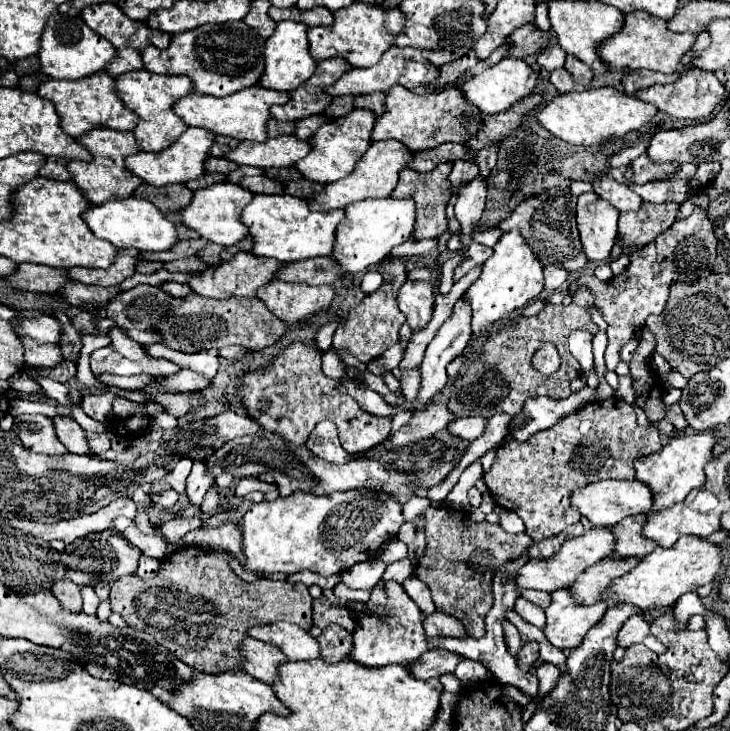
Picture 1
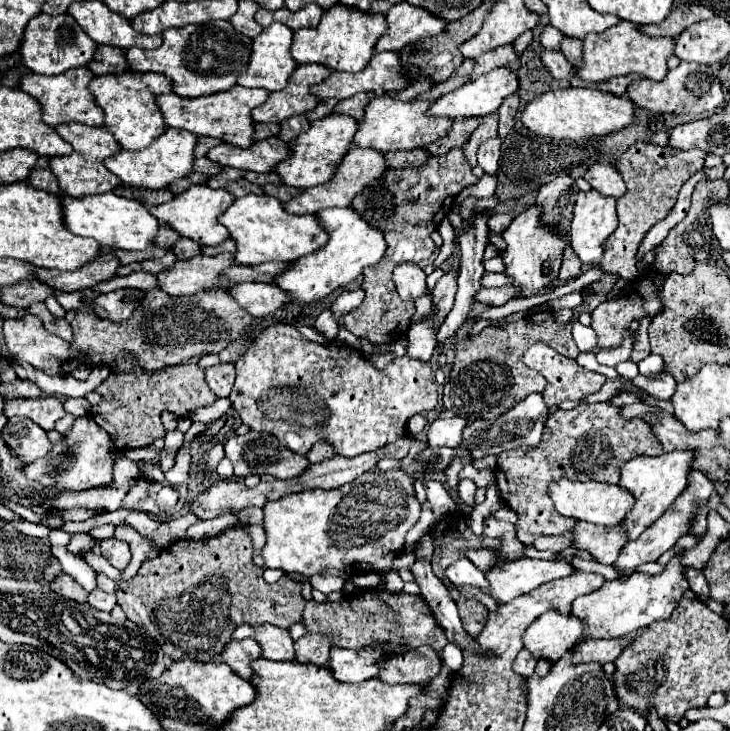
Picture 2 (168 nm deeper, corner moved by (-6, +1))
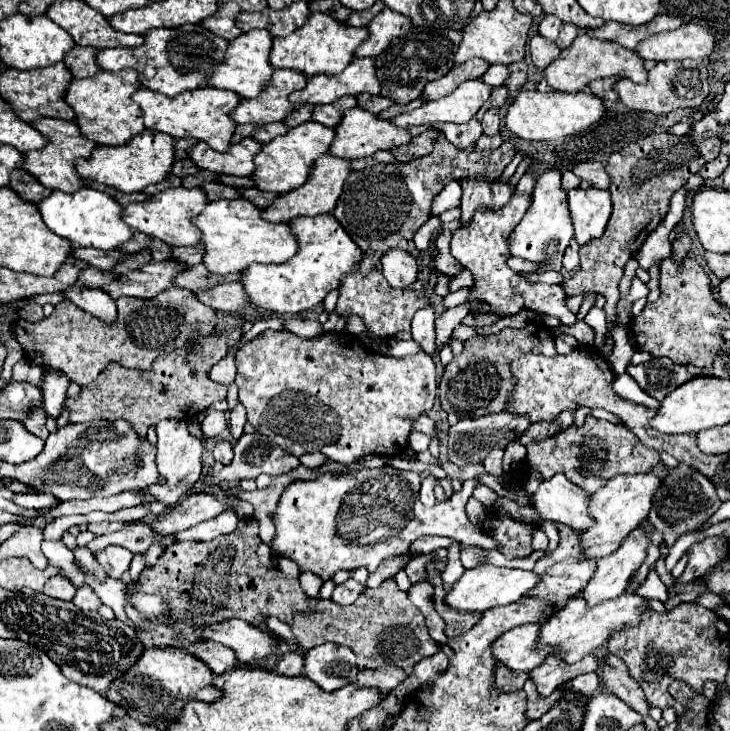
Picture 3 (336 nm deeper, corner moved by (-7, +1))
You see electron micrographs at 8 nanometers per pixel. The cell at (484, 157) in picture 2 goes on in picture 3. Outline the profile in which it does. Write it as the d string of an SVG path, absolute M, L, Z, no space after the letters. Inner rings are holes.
M486 111L484 119L482 119L482 127L484 127L484 135L494 137L500 133L500 117L498 111Z

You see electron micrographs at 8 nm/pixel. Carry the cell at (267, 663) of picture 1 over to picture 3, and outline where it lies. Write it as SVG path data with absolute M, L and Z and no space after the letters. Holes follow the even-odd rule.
M202 641L200 645L196 645L194 655L198 659L202 659L204 663L208 663L208 667L216 675L222 675L222 673L226 673L226 671L230 671L232 667L238 665L236 653L230 647L224 647L216 641Z

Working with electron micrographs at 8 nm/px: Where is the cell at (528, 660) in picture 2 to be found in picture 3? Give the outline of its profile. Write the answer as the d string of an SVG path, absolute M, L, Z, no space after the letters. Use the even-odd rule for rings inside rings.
M502 663L496 667L496 685L500 685L500 689L504 689L506 693L522 689L522 685L524 685L526 679L528 679L528 673L512 671L510 667L506 667Z

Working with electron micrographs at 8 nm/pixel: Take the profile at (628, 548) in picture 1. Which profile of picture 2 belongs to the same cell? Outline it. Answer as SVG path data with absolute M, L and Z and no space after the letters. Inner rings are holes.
M579 521L571 533L573 533L573 547L589 553L597 563L603 565L611 565L619 557L621 547L627 543L627 537L619 525L601 527Z

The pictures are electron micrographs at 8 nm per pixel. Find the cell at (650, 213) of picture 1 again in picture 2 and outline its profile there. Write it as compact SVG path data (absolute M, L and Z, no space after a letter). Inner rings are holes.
M647 141L631 145L625 153L621 153L615 161L615 169L623 177L627 185L627 193L617 199L617 217L619 217L619 227L611 237L607 237L603 249L603 259L599 261L599 269L603 275L617 275L621 279L633 279L637 275L637 249L639 243L643 241L645 233L661 221L671 207L675 205L677 193L681 185L691 177L691 171L699 171L703 167L707 153L701 149L689 149L689 151L679 151L671 149L669 145L659 147Z

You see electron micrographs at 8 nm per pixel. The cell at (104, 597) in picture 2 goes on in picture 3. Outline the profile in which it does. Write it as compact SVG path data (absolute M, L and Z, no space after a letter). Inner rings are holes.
M88 585L78 587L76 597L74 597L72 601L76 603L76 607L80 607L80 609L84 609L84 611L96 611L96 609L102 605L100 599L98 599L98 595L94 593L94 589L88 587Z

